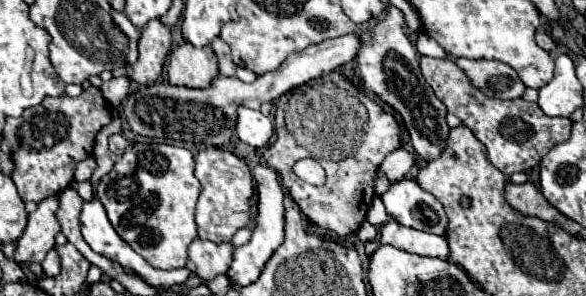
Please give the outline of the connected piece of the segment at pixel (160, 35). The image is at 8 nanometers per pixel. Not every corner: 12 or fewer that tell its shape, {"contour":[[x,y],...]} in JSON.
{"contour":[[150,20],[130,78],[154,84],[172,44],[170,28]]}

